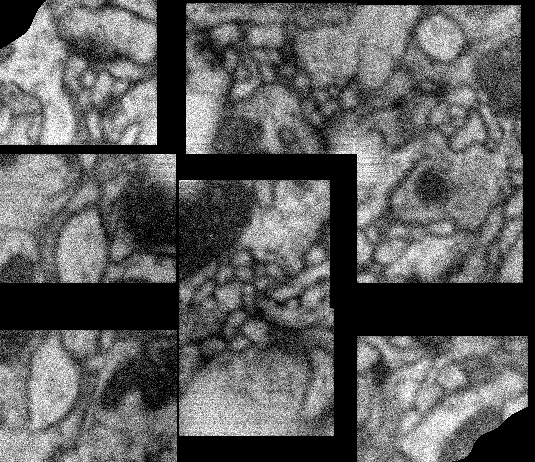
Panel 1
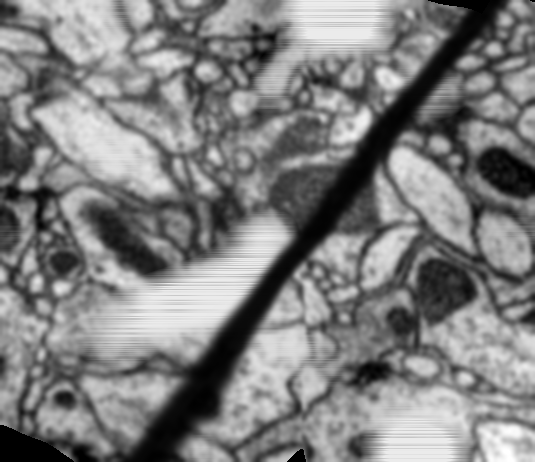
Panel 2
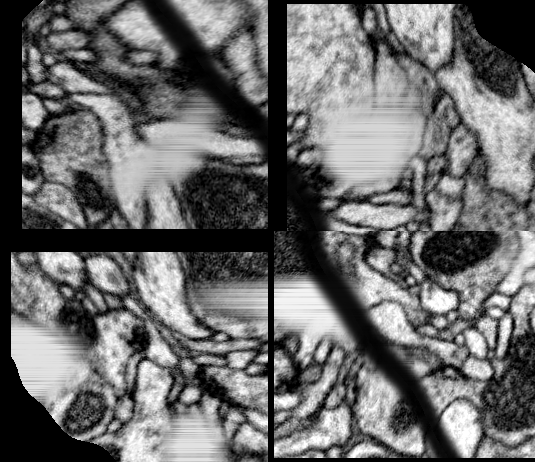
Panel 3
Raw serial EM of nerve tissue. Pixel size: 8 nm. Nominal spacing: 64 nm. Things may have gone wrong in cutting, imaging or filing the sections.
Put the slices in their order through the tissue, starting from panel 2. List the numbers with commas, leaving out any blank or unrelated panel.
2, 1, 3

